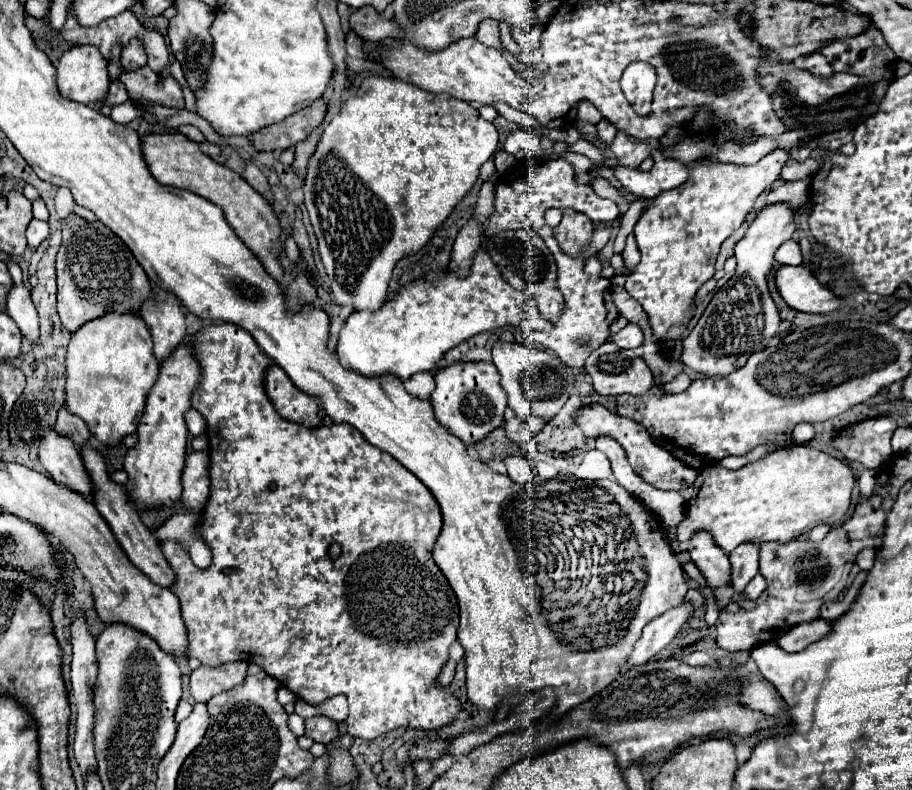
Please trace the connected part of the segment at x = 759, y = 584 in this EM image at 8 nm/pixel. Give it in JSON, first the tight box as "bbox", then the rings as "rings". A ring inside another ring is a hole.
{"bbox":[744,574,766,600],"rings":[[[756,574],[750,582],[748,582],[748,586],[746,586],[746,590],[744,590],[744,594],[746,594],[746,598],[750,598],[750,600],[756,600],[762,592],[764,592],[764,588],[766,588],[766,580],[764,580],[764,576],[760,576],[760,574]]]}

